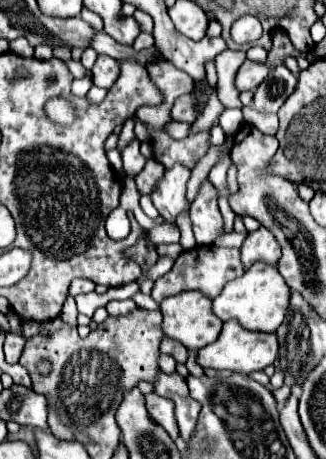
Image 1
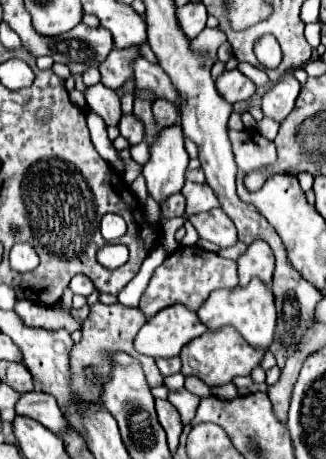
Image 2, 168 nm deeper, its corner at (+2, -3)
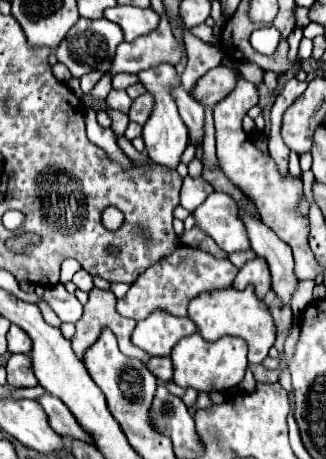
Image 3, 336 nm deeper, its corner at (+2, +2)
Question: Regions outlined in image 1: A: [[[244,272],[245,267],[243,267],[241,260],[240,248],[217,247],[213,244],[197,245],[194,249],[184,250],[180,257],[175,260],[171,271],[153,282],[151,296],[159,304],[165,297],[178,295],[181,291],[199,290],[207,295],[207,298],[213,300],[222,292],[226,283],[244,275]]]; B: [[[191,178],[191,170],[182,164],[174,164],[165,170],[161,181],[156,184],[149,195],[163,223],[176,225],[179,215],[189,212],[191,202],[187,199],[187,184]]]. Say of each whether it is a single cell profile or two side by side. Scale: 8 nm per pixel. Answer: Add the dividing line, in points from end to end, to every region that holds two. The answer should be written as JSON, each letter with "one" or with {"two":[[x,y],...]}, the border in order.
{"A":"one","B":"one"}

